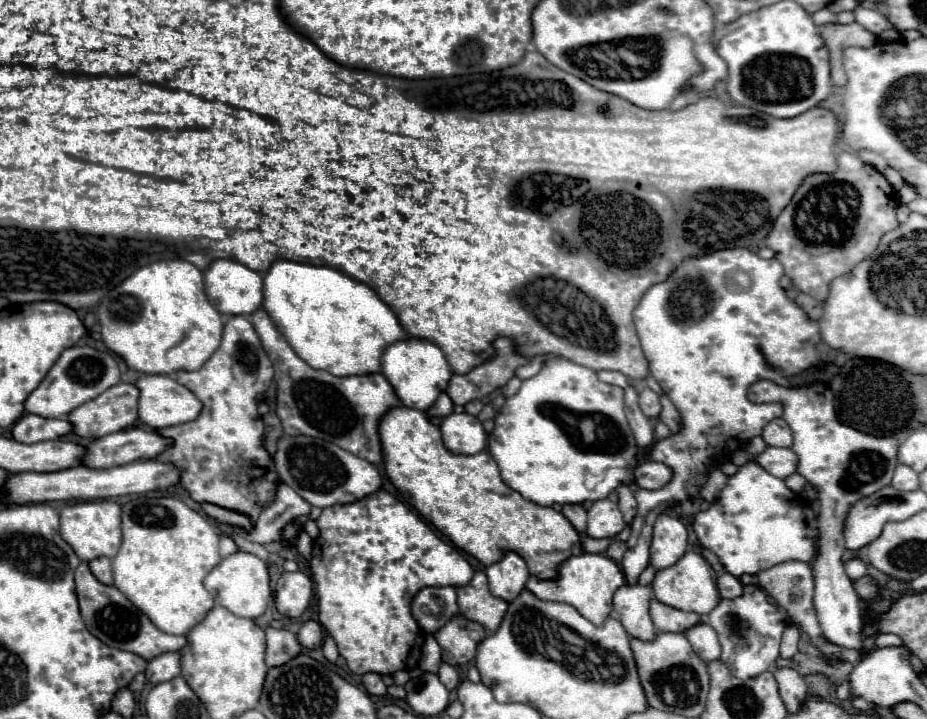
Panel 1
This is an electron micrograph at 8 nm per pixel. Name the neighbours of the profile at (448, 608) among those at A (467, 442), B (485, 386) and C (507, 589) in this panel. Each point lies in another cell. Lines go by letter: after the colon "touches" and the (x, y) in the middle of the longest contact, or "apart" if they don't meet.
A: apart
B: apart
C: apart

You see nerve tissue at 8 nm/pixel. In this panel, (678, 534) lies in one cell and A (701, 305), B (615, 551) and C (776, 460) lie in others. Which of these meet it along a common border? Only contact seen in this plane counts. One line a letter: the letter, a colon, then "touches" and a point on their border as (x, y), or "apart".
A: touches (651, 536)
B: apart
C: apart

